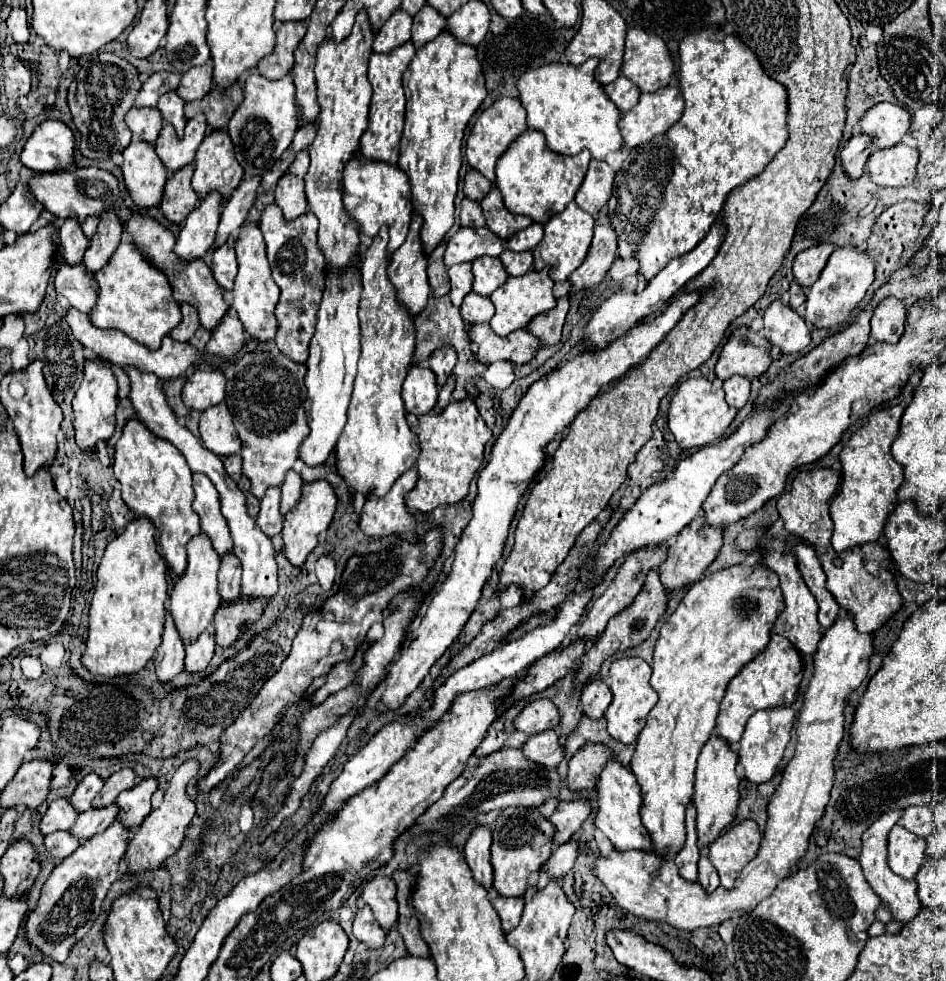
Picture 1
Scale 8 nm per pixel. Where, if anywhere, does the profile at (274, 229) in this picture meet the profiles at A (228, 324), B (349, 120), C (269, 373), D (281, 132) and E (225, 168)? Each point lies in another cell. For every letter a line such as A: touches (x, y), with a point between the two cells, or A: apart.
A: apart
B: touches (317, 237)
C: touches (288, 357)
D: apart
E: apart

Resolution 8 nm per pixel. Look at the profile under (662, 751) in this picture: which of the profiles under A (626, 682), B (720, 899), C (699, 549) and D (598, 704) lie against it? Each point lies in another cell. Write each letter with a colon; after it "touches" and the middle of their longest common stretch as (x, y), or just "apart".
A: touches (652, 707)
B: touches (680, 874)
C: touches (697, 580)
D: apart

